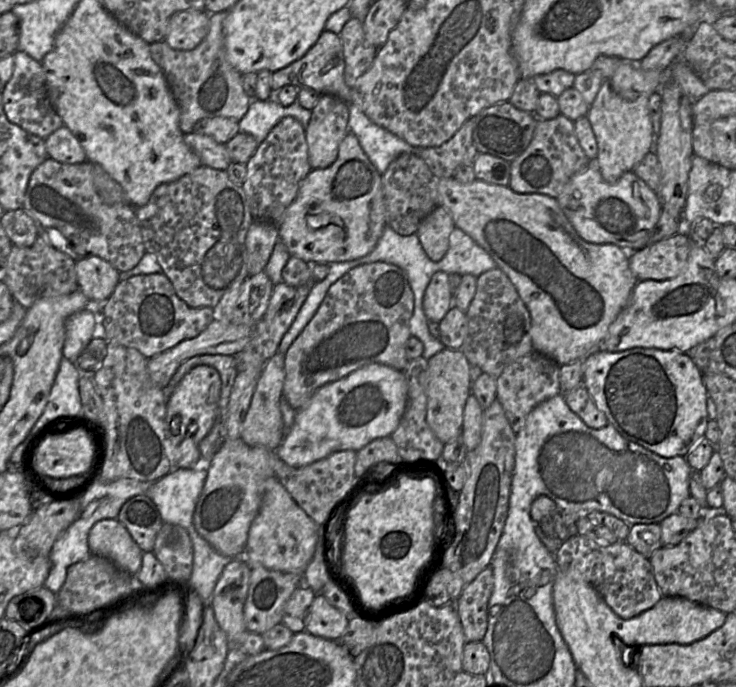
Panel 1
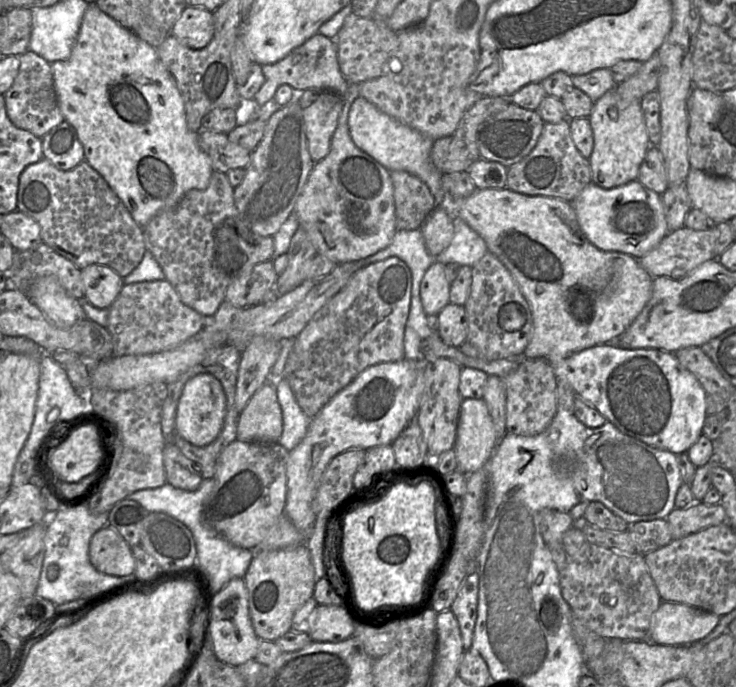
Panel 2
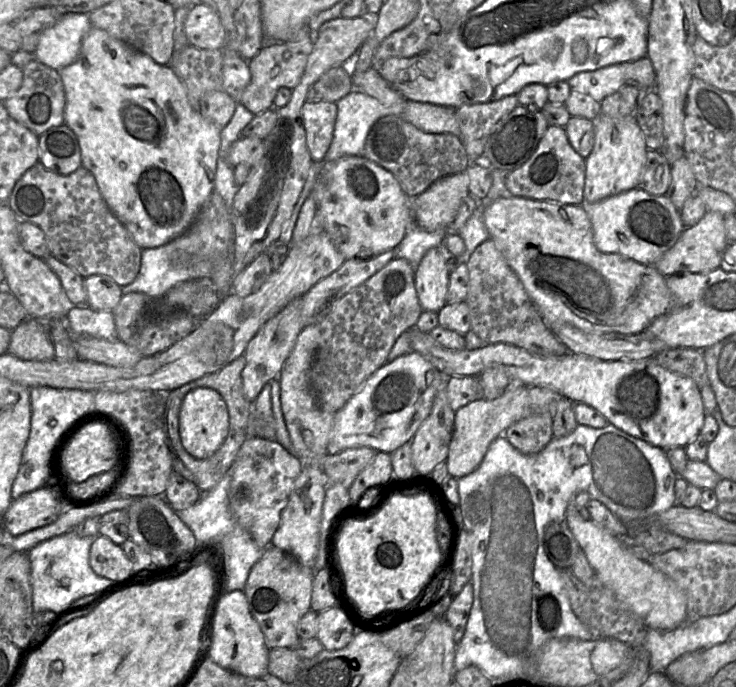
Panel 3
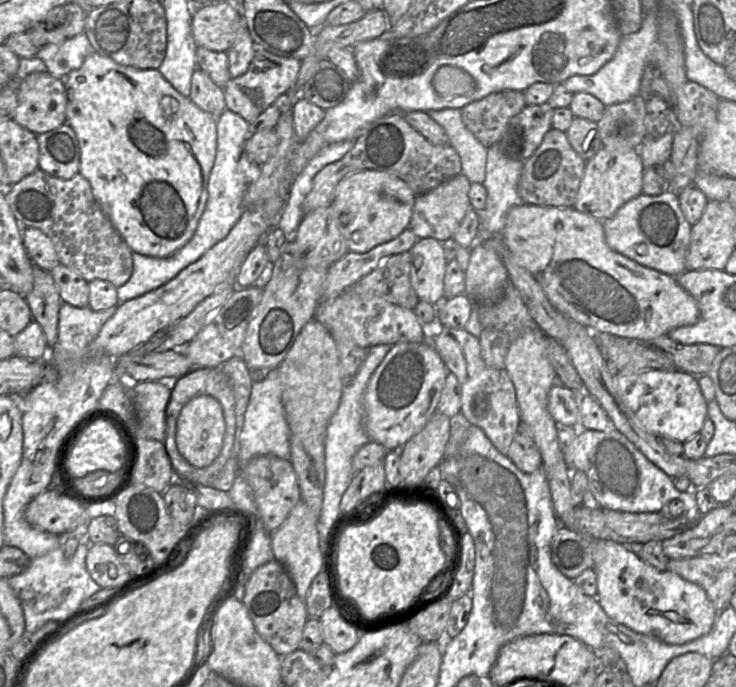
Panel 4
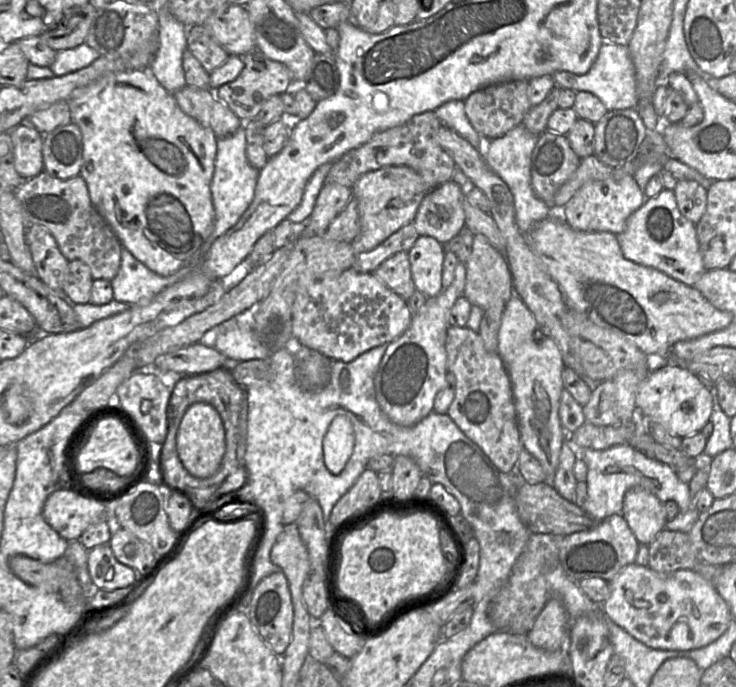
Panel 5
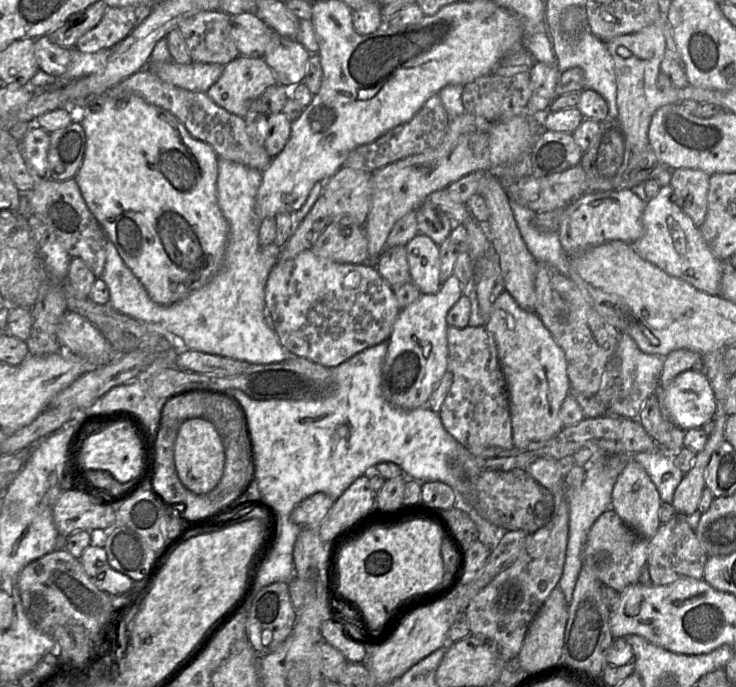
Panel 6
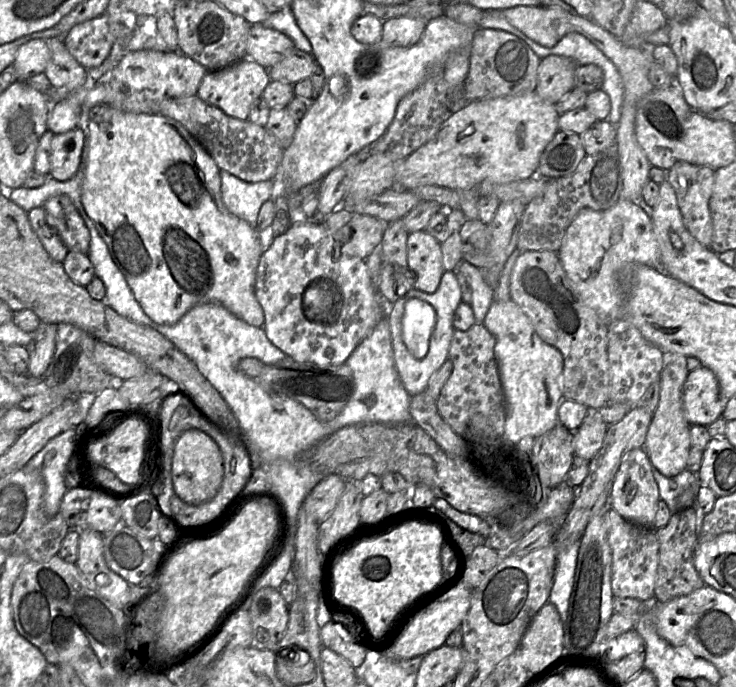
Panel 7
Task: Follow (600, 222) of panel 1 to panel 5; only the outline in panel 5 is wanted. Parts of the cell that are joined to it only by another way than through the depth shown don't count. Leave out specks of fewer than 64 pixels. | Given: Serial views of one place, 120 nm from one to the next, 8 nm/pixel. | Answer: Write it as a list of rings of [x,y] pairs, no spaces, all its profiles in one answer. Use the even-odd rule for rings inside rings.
[[[664,188],[657,196],[646,198],[644,204],[629,216],[626,229],[616,238],[626,259],[659,270],[688,286],[694,286],[706,271],[696,224],[681,214],[673,190]]]

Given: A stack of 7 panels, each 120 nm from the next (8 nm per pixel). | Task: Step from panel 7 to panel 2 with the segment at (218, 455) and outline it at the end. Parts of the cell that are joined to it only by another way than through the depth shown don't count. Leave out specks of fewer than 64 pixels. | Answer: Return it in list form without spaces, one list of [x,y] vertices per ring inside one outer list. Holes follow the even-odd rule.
[[[198,374],[184,386],[176,410],[175,432],[194,446],[207,446],[219,435],[225,414],[226,396],[221,382],[211,374]]]

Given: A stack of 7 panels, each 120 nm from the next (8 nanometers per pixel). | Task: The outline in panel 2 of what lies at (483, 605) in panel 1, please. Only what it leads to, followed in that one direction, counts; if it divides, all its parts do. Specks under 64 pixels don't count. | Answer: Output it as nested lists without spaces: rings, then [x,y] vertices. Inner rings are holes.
[[[470,570],[465,577],[450,610],[455,615],[461,632],[464,650],[472,647],[478,610],[479,576]]]

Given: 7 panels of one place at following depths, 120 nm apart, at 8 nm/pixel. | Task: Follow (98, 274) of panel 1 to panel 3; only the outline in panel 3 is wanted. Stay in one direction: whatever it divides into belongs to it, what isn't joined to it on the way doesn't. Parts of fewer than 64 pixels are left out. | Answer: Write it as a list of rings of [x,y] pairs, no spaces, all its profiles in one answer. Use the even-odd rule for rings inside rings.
[[[91,275],[84,278],[87,304],[95,310],[113,312],[123,293],[122,288],[107,275]]]

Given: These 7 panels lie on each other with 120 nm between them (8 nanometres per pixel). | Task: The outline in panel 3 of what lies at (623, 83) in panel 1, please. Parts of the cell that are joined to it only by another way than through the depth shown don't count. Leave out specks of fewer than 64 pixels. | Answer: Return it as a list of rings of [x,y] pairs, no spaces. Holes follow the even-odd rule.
[[[599,113],[591,121],[594,123],[595,142],[591,153],[585,159],[585,203],[595,203],[638,187],[648,150],[636,118],[613,118]]]

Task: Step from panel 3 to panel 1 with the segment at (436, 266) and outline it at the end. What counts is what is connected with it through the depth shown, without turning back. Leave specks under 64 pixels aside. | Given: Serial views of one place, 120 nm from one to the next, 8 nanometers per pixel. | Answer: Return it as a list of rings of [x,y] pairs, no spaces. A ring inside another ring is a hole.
[[[436,272],[423,296],[423,310],[428,321],[439,323],[453,306],[448,274]]]

